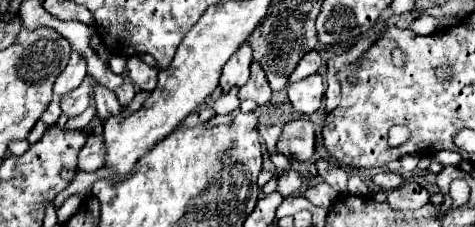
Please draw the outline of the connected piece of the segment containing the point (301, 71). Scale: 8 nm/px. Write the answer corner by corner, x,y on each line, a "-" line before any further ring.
310,51
310,53
304,55
304,59
300,59
300,63
296,65
296,69
294,69
292,75
290,75
290,81
292,81
292,83
294,83
294,81
302,81
304,77
318,73
320,65
322,65
320,53
318,53
318,51

